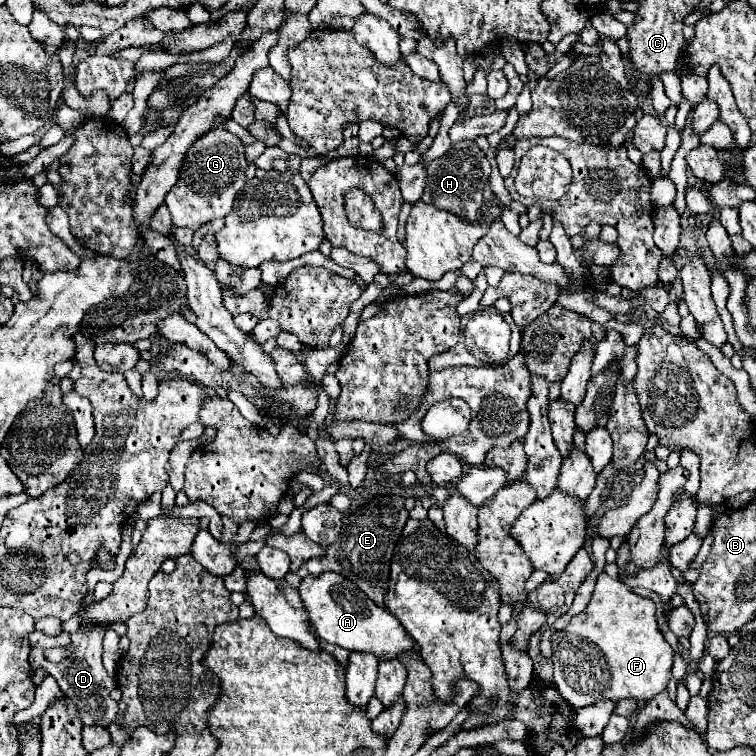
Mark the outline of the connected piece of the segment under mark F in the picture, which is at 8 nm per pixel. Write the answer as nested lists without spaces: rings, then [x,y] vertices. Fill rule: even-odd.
[[[602,572],[584,612],[552,636],[554,684],[574,708],[586,708],[602,698],[652,700],[672,678],[674,650],[656,624],[656,606]]]

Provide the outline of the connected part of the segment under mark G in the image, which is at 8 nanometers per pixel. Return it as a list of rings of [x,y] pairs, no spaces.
[[[216,120],[212,130],[188,148],[188,156],[184,156],[184,164],[180,166],[180,180],[164,200],[172,214],[174,226],[196,230],[214,218],[226,218],[234,210],[236,194],[246,182],[244,172],[248,168],[248,160],[244,148],[244,142],[226,130],[226,120]]]

